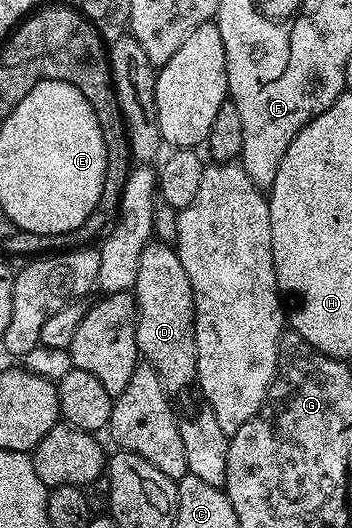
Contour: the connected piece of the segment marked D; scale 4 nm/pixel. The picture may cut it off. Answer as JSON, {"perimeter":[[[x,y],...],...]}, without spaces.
{"perimeter":[[[153,241],[142,249],[142,261],[138,265],[136,296],[136,344],[143,362],[152,367],[162,381],[169,396],[197,382],[196,366],[196,310],[190,277],[182,269],[182,261],[176,256],[175,246]]]}

